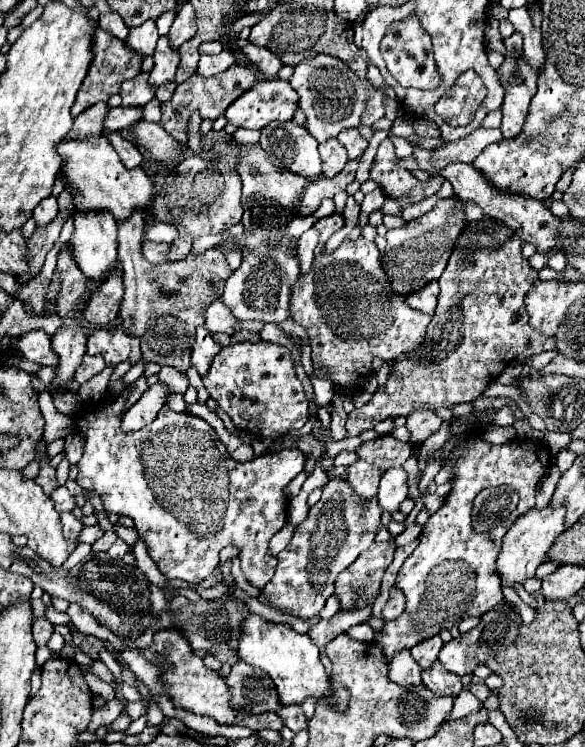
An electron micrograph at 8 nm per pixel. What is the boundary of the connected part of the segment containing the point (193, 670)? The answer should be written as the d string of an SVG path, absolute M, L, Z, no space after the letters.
M180 629L158 631L154 643L150 647L142 649L142 655L156 665L160 665L156 659L158 653L166 655L166 661L170 661L170 665L172 665L172 669L162 669L162 675L164 675L166 685L170 687L168 693L172 695L172 701L176 707L182 707L186 711L194 711L196 715L208 715L208 717L216 719L216 723L220 723L220 725L240 725L240 727L250 727L254 731L284 727L284 721L278 713L266 711L266 713L254 715L254 713L246 713L242 709L230 709L230 689L226 685L226 677L220 675L220 671L206 669L202 659L196 653L192 653L190 643L186 641L186 637L182 637Z

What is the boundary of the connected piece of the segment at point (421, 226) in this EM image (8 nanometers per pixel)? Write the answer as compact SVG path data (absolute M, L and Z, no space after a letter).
M440 199L432 211L426 215L408 221L402 229L392 229L386 233L388 249L382 257L382 265L392 281L392 287L400 295L422 289L428 281L438 279L450 259L450 253L456 245L460 229L464 227L464 213L456 207L454 199Z

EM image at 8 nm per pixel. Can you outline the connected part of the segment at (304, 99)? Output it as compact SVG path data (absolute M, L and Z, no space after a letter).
M314 55L304 59L294 75L290 77L290 85L296 89L296 93L300 95L300 109L306 115L306 129L312 137L316 137L320 143L336 137L342 129L348 127L360 127L362 125L362 115L366 111L368 105L368 79L358 77L358 73L354 73L346 63L338 61L336 57L330 55Z

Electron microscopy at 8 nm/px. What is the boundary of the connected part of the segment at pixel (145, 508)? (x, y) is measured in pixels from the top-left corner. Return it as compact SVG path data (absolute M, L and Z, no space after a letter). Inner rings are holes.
M134 383L118 397L106 397L92 409L86 407L86 421L76 423L86 439L82 459L78 461L78 485L96 491L108 513L126 515L134 521L148 545L150 557L168 579L180 579L192 585L204 581L218 567L220 551L226 545L234 545L240 549L242 571L248 583L262 589L274 575L276 559L268 555L268 543L286 523L284 501L288 505L288 497L284 499L284 487L304 469L302 451L284 449L270 453L270 459L240 463L230 457L218 433L204 419L186 411L176 413L168 405L144 429L126 433L122 431L122 413L132 389ZM146 449L150 449L150 477L162 477L166 469L174 473L178 465L198 465L198 461L214 473L214 513L222 513L222 521L214 529L206 525L206 533L194 533L186 521L178 521L158 501L158 493L146 485Z

